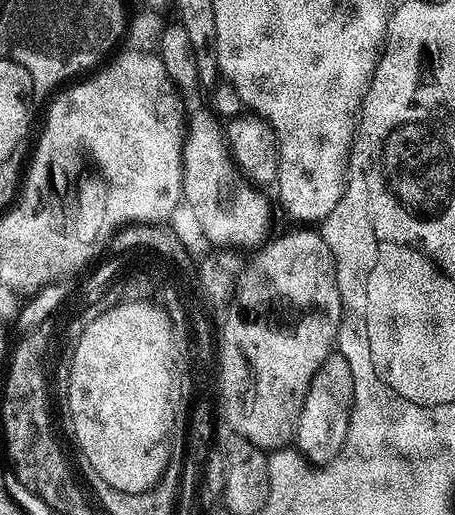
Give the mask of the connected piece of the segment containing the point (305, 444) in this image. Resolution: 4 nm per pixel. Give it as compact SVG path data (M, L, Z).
M339 355L328 357L318 367L310 387L306 391L300 418L296 420L294 445L313 466L323 467L343 451L348 443L348 428L354 403L354 375L350 375L350 363Z

